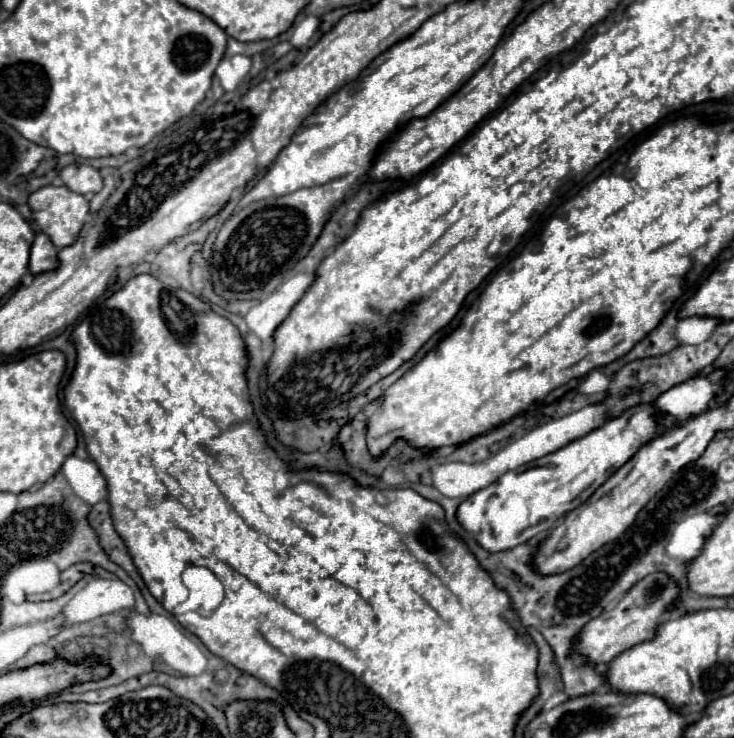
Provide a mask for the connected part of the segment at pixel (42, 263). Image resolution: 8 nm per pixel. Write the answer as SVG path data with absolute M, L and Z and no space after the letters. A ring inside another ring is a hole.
M38 233L34 243L30 245L30 259L28 259L28 271L38 275L44 271L52 271L58 265L58 249L52 245L48 235Z

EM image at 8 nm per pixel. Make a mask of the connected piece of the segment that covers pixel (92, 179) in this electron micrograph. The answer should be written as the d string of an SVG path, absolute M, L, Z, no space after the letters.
M68 165L60 171L60 179L70 191L76 191L80 195L98 193L102 189L102 177L90 165Z

